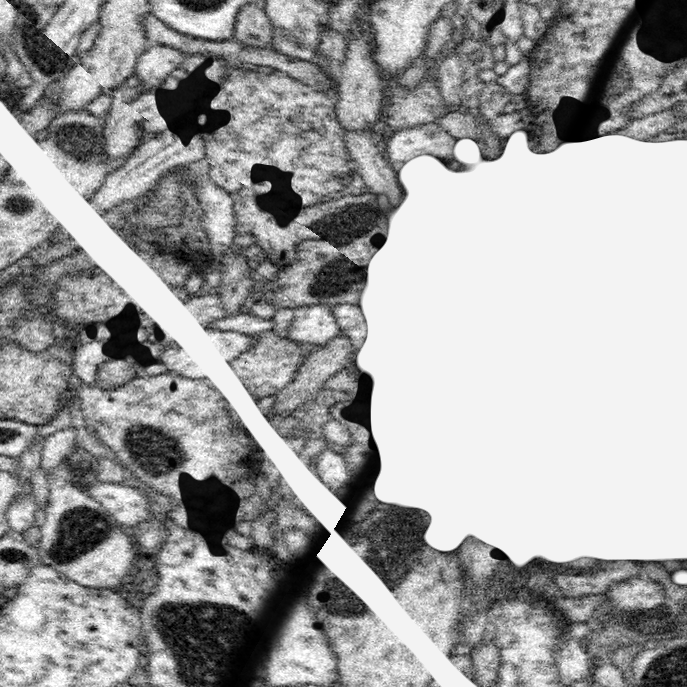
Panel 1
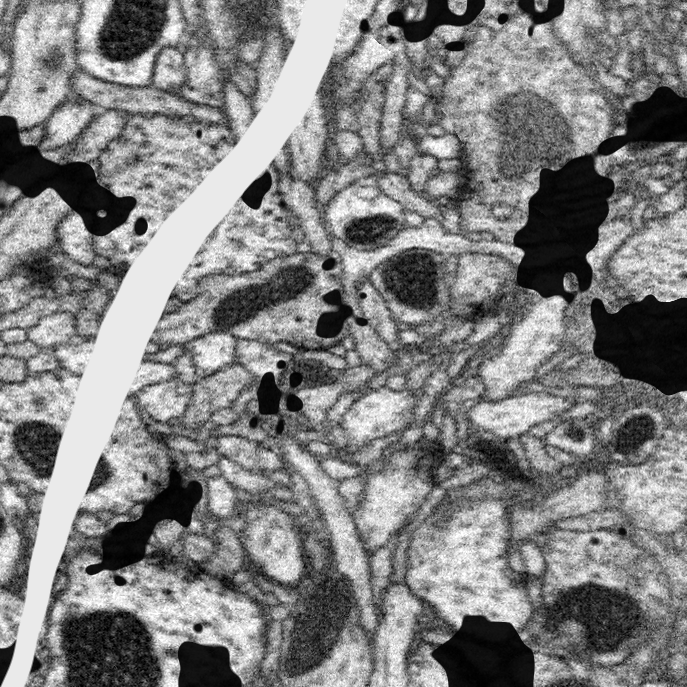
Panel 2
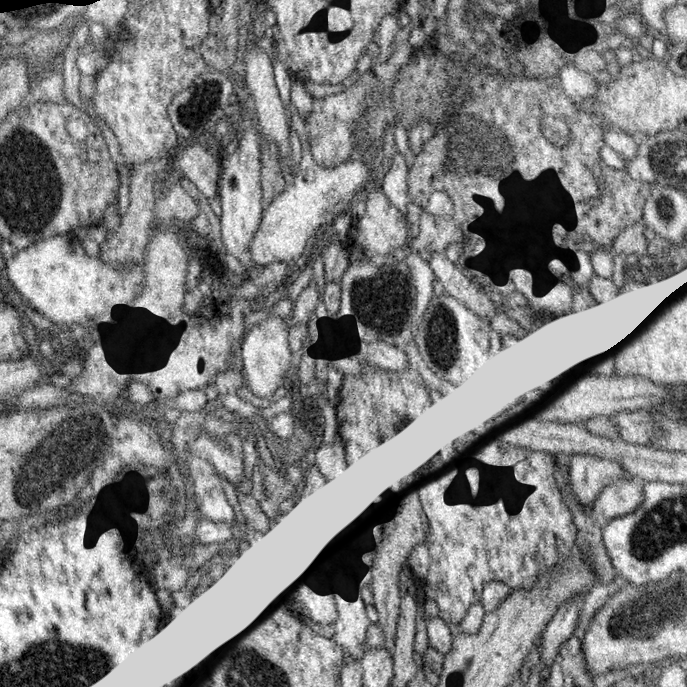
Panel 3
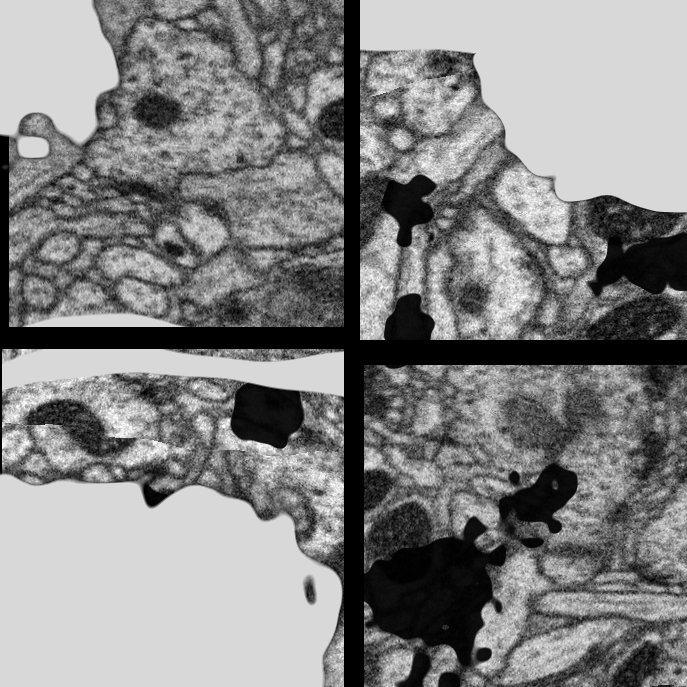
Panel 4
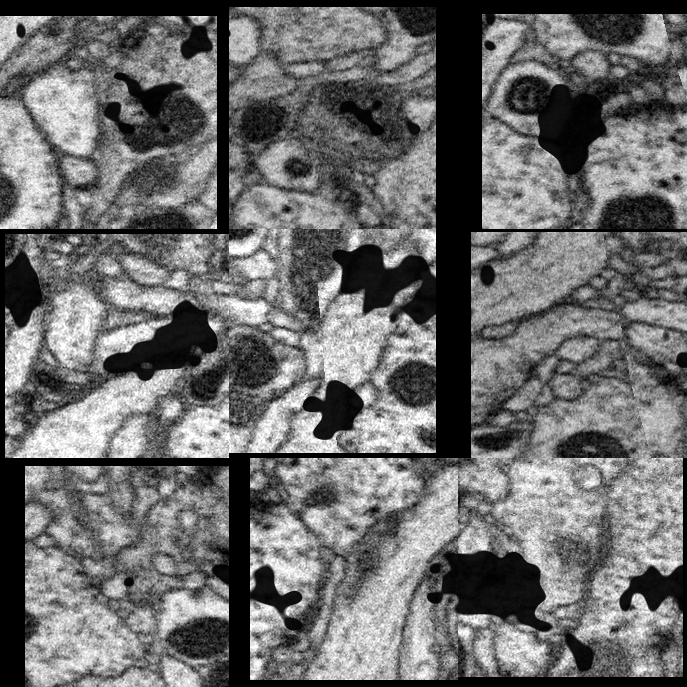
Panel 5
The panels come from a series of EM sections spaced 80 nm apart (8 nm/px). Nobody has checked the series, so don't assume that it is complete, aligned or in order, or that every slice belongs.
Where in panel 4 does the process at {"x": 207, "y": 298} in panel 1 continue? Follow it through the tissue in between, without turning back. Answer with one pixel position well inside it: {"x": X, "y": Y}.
{"x": 58, "y": 249}

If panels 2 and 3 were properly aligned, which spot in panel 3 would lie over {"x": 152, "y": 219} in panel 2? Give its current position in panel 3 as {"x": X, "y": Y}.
{"x": 469, "y": 541}

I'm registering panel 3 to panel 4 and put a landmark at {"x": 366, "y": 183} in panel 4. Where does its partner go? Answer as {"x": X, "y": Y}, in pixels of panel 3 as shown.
{"x": 98, "y": 438}

